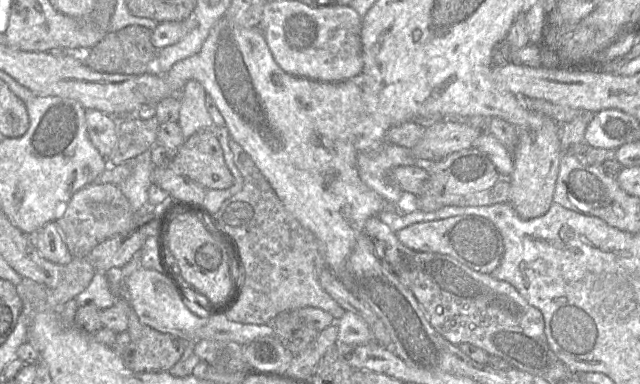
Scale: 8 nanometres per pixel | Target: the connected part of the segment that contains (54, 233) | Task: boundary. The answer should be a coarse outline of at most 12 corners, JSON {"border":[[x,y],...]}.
{"border":[[56,222],[32,238],[44,259],[65,265],[73,259]]}

